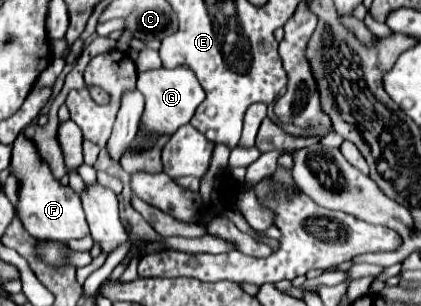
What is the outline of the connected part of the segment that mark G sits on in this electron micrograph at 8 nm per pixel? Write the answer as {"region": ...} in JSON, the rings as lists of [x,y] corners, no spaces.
{"region":[[[187,66],[157,68],[157,70],[141,72],[137,78],[137,90],[145,96],[145,112],[141,118],[141,126],[157,134],[173,134],[179,126],[191,120],[195,108],[205,100],[205,92],[197,76]]]}

